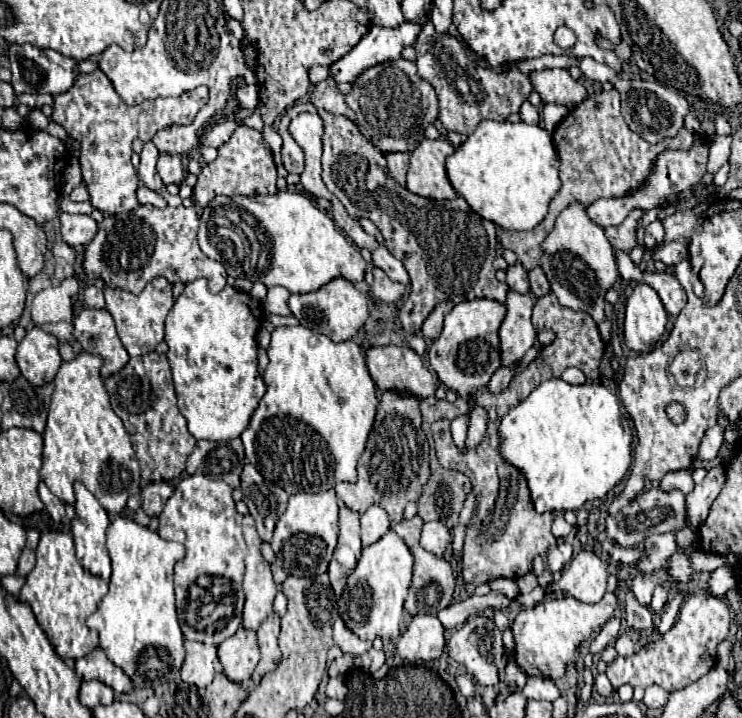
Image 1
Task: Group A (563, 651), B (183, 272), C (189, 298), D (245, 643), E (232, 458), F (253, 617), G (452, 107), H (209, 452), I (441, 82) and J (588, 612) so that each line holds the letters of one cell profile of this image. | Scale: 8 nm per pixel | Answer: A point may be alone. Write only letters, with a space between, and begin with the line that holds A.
A J
B
C
D
E H
F
G I

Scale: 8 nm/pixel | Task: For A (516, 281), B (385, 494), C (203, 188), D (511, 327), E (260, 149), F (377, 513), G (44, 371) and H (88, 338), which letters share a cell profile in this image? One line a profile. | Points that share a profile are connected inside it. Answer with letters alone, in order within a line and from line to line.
A
B
C E
D
F
G
H

